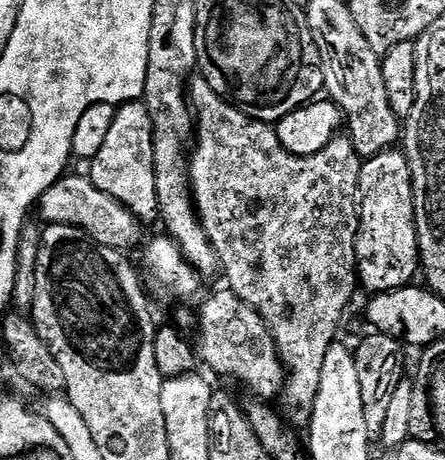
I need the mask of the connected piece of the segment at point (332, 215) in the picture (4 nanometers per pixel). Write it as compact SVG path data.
M200 76L190 77L187 83L187 102L195 115L195 145L191 150L191 161L189 164L189 185L193 191L193 205L197 211L197 217L201 219L201 226L209 237L217 254L217 261L220 269L225 270L225 278L228 289L232 290L239 300L243 300L267 324L271 336L277 345L277 351L287 371L285 375L285 387L279 395L280 413L290 427L308 427L313 409L315 408L315 396L319 396L319 380L323 376L323 360L327 360L327 352L338 341L337 329L341 326L341 317L353 298L353 293L358 293L359 283L357 280L357 219L359 217L359 195L357 185L361 175L362 159L359 152L355 152L353 139L348 136L338 136L319 152L310 158L300 158L283 148L283 144L277 138L276 129L262 124L255 118L249 118L242 110L236 110L230 102L225 102L207 84L207 80Z

